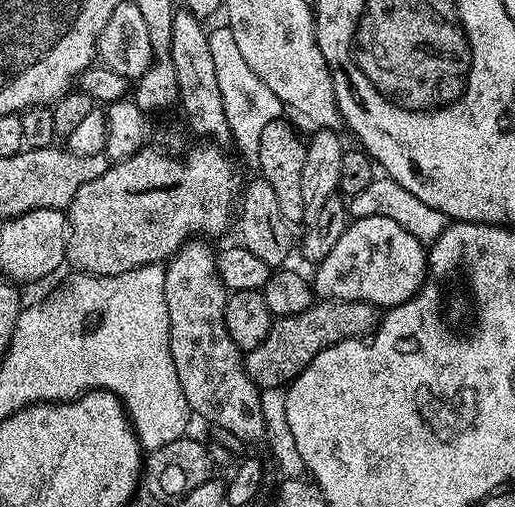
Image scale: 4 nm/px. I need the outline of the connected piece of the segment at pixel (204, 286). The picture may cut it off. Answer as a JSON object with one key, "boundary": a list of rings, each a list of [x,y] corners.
{"boundary":[[[186,242],[165,266],[171,357],[189,409],[196,417],[206,418],[210,427],[227,428],[246,444],[261,442],[265,438],[261,390],[245,371],[243,352],[227,332],[227,291],[217,271],[217,254],[205,242]]]}

